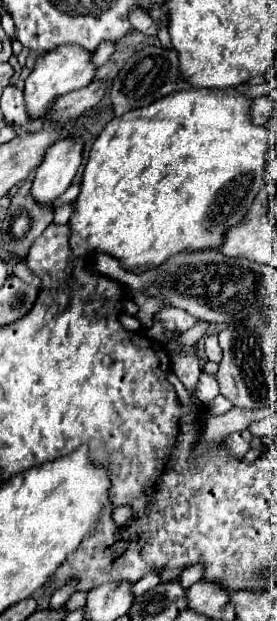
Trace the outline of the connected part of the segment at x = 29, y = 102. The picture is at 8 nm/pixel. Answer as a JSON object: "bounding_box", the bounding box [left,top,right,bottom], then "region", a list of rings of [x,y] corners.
{"bounding_box":[24,45,96,119],"region":[[[62,45],[54,51],[38,57],[36,67],[28,75],[26,87],[24,87],[24,101],[26,101],[28,117],[32,117],[32,119],[44,117],[48,113],[48,109],[52,107],[54,99],[58,99],[74,89],[86,87],[94,79],[94,71],[96,71],[96,67],[90,65],[90,53],[82,51],[82,47],[76,47],[76,45]]]}

